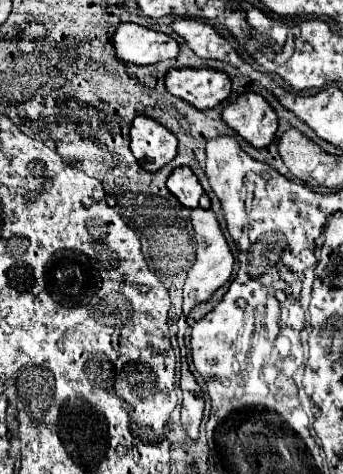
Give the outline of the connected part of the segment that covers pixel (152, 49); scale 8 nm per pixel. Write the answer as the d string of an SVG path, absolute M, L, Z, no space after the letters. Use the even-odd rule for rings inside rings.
M125 22L113 34L113 48L117 60L125 64L157 64L179 54L179 44L161 32Z

